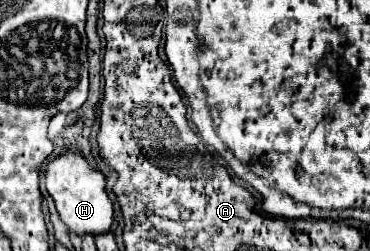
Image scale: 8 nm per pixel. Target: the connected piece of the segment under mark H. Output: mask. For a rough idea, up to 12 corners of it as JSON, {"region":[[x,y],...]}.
{"region":[[69,147],[45,169],[61,221],[77,235],[113,229],[105,177]]}

